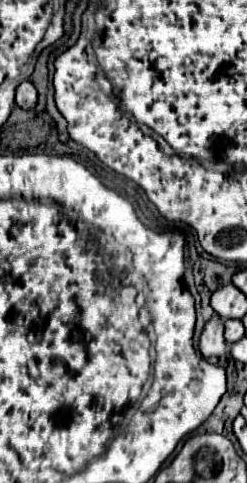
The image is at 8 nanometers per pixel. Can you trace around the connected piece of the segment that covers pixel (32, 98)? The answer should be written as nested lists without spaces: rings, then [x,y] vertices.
[[[22,81],[16,87],[16,105],[18,107],[32,109],[36,105],[36,99],[38,99],[38,93],[36,93],[36,89],[34,89],[34,85],[30,81]]]

